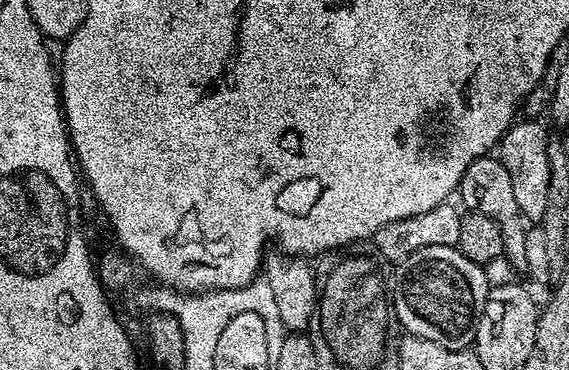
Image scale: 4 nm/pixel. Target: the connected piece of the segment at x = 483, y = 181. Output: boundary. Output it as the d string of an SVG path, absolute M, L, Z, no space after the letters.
M485 156L474 160L474 164L470 164L470 168L466 168L466 172L462 176L458 198L464 201L463 209L465 211L490 216L490 220L494 220L494 224L498 224L504 245L503 258L512 265L516 272L527 271L526 236L528 230L526 229L526 219L520 213L514 197L514 188L510 184L510 176L499 157Z

